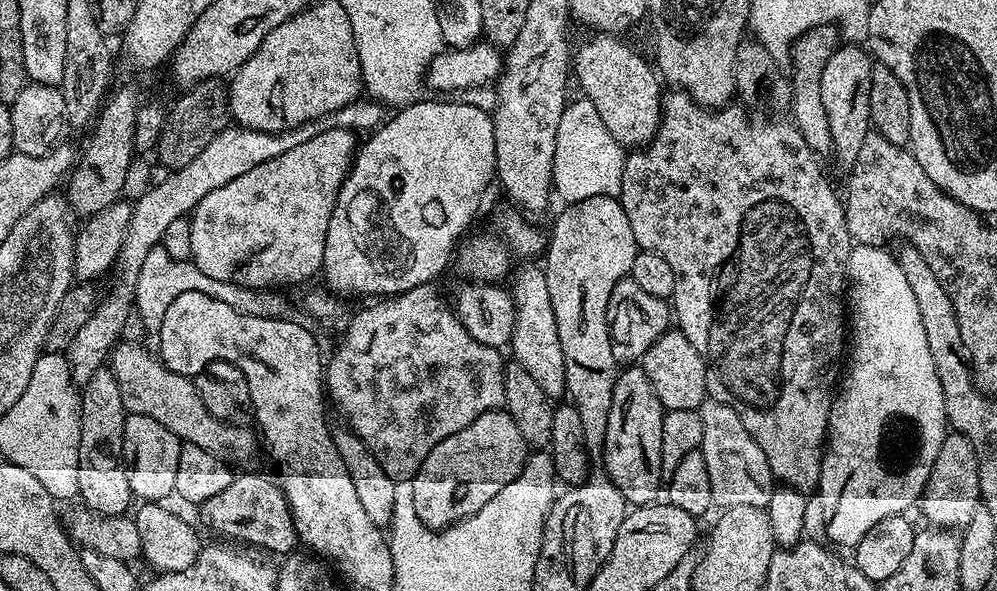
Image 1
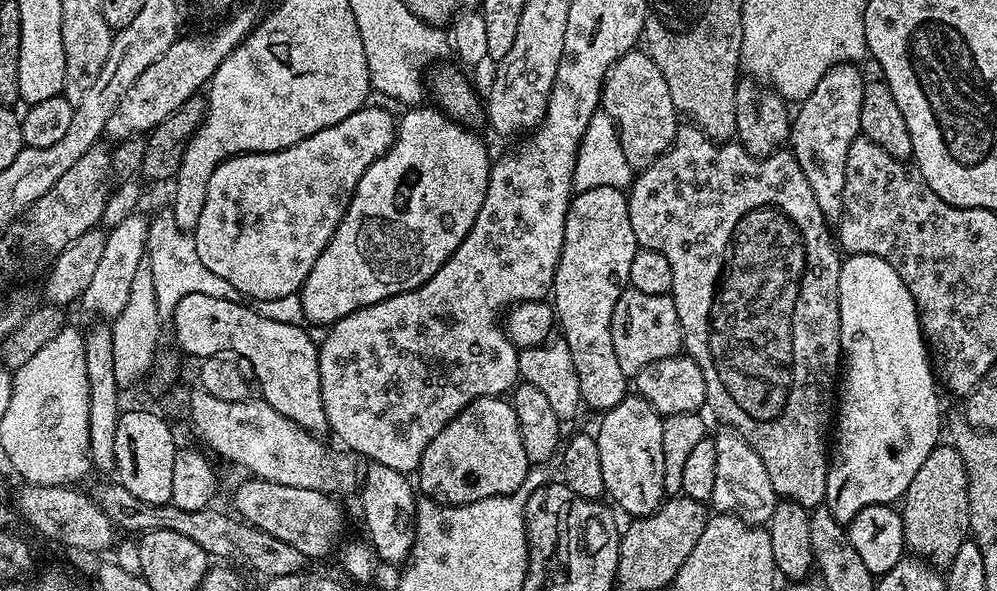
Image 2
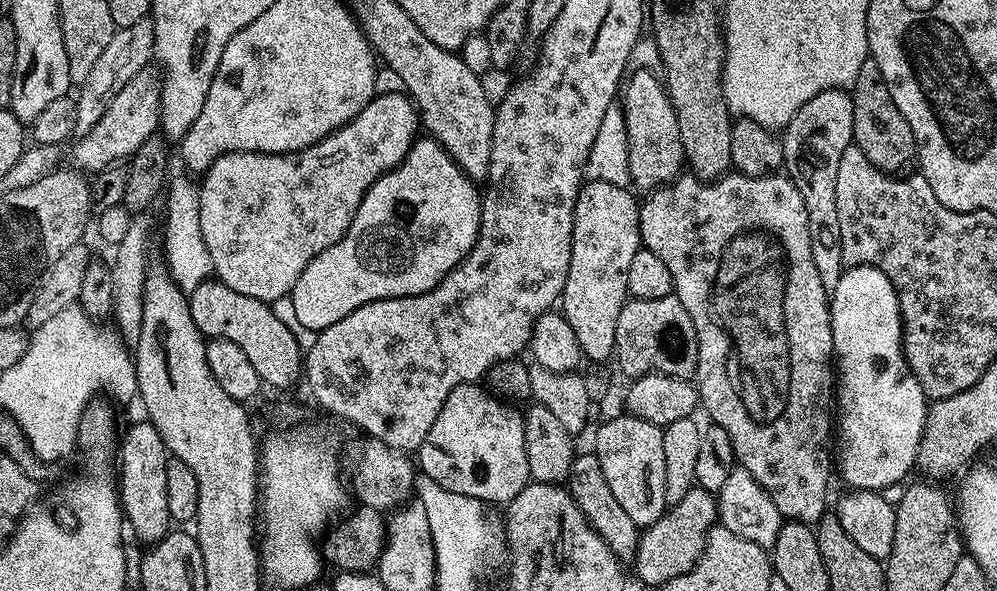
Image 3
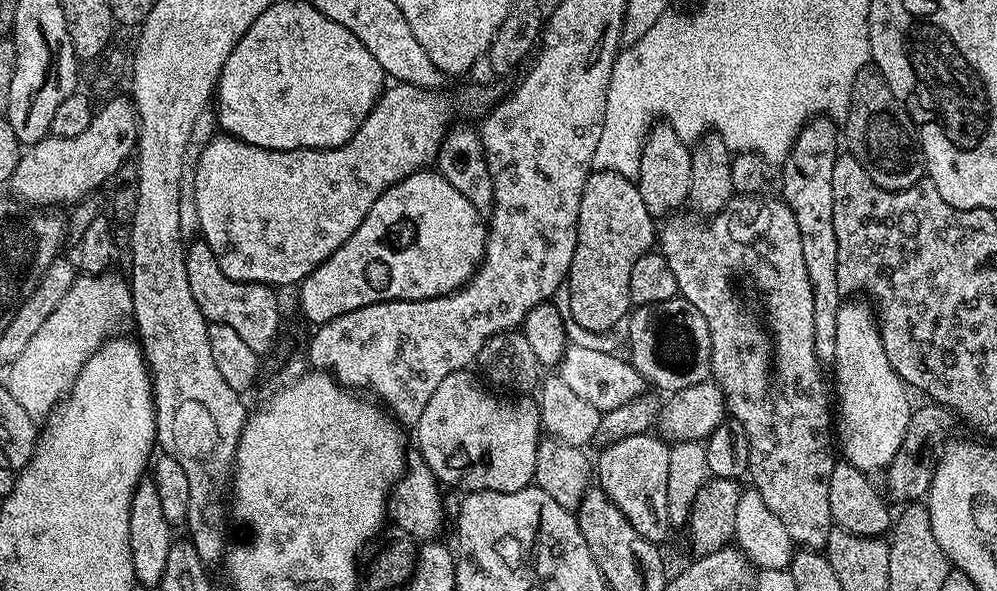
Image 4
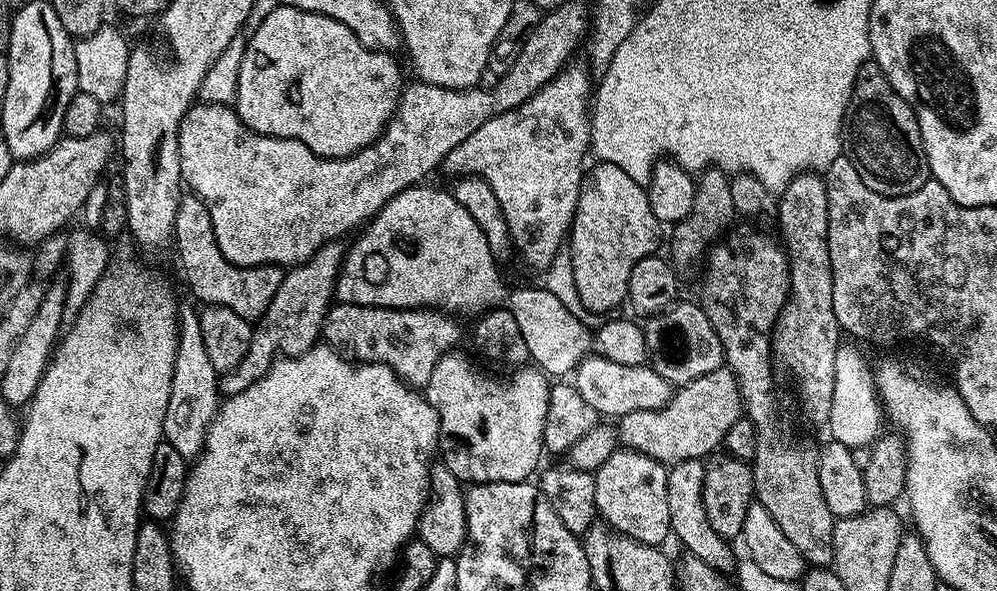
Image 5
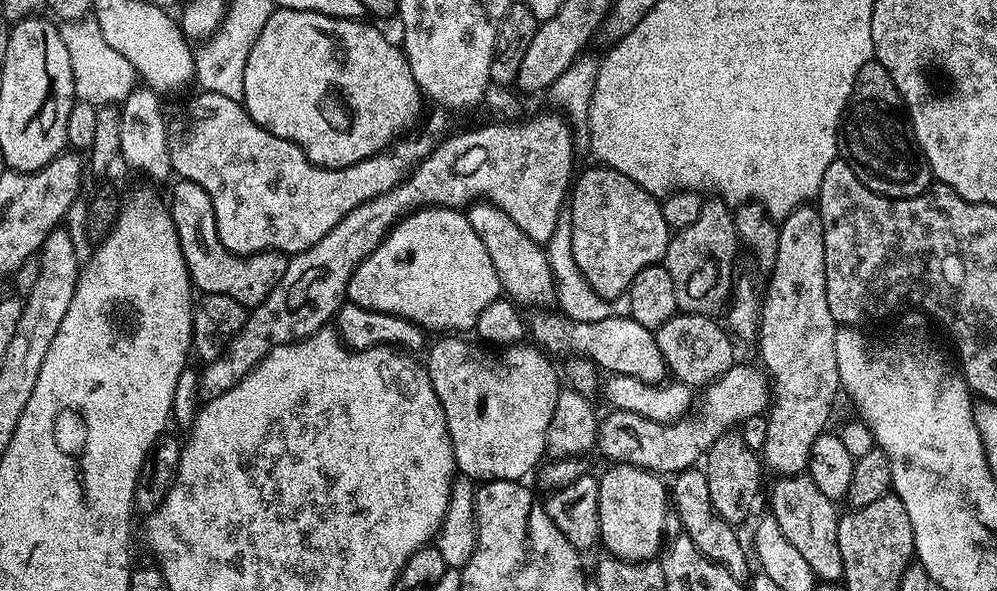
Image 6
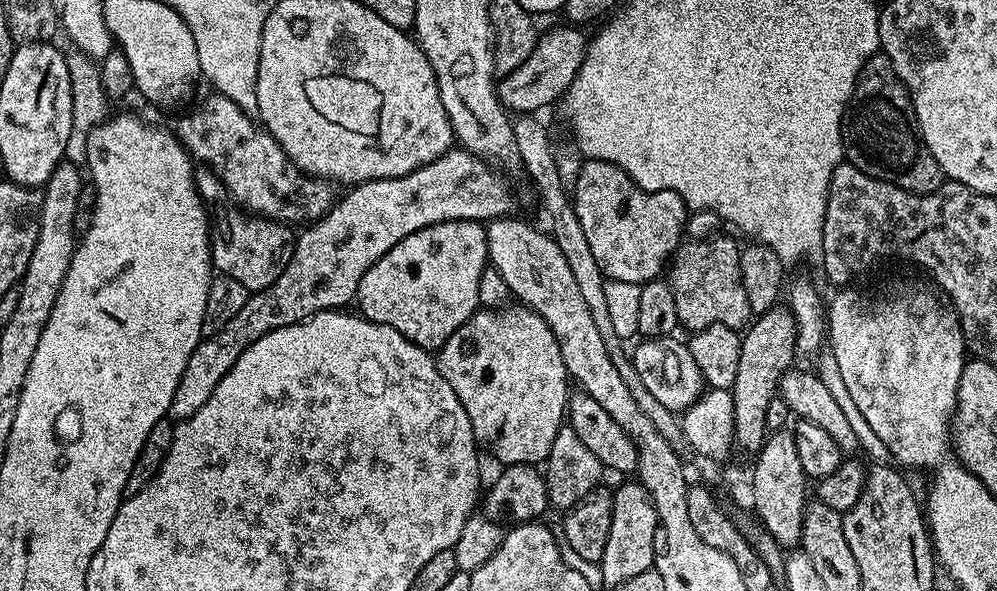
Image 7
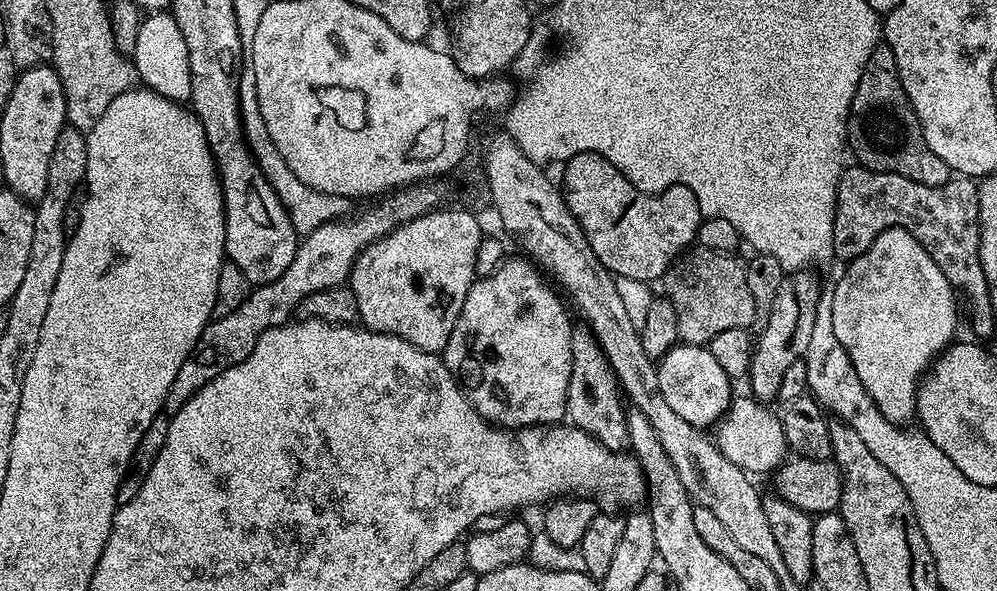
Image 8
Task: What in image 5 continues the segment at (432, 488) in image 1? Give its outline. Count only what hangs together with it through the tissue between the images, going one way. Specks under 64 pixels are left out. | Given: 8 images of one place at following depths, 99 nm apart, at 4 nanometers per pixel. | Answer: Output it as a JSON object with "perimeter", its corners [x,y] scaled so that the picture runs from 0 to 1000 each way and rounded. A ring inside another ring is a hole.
{"perimeter":[[[454,592],[448,596],[447,601],[441,606],[431,633],[427,651],[427,675],[431,687],[435,687],[435,694],[441,709],[441,756],[439,765],[443,773],[443,783],[445,783],[462,816],[468,816],[470,821],[490,819],[491,816],[526,816],[533,807],[530,804],[532,804],[534,797],[536,797],[535,800],[539,797],[538,783],[541,782],[542,772],[544,773],[544,766],[546,765],[546,723],[548,721],[548,694],[552,680],[552,643],[551,638],[547,636],[546,631],[537,619],[522,619],[515,629],[518,631],[516,631],[511,643],[496,643],[493,636],[485,636],[484,626],[481,624],[471,604],[464,602],[461,592]]]}

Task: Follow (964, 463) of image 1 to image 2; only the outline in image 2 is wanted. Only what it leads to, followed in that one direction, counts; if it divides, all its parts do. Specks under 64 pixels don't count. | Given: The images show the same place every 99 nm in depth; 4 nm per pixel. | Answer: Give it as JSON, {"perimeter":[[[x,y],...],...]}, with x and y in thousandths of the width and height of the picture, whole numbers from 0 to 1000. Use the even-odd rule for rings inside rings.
{"perimeter":[[[954,750],[940,755],[925,782],[917,816],[905,841],[907,876],[907,917],[910,932],[940,963],[950,963],[951,954],[961,937],[961,924],[972,912],[971,890],[971,802],[965,768]]]}

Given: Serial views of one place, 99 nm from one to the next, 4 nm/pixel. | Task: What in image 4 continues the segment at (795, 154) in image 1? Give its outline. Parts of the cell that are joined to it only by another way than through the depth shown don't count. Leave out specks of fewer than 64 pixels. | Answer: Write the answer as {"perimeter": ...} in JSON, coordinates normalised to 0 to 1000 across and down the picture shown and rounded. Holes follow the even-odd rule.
{"perimeter":[[[738,328],[731,338],[730,347],[727,349],[723,359],[711,365],[709,369],[699,369],[697,364],[689,362],[690,365],[682,365],[686,362],[674,362],[669,367],[661,381],[660,386],[660,423],[668,437],[668,443],[672,448],[672,457],[676,464],[676,472],[680,477],[680,496],[685,506],[690,508],[696,518],[700,518],[700,525],[704,531],[704,538],[708,538],[708,552],[712,555],[712,619],[714,628],[712,631],[713,641],[716,645],[719,657],[726,670],[726,689],[729,702],[733,706],[735,712],[743,717],[744,728],[747,729],[747,738],[751,748],[751,782],[749,792],[749,804],[754,805],[752,812],[753,824],[760,829],[760,836],[764,836],[764,849],[768,849],[768,856],[772,856],[772,865],[777,870],[784,883],[784,890],[788,890],[788,898],[791,900],[795,922],[801,924],[806,931],[826,931],[829,929],[830,912],[835,902],[837,892],[835,883],[835,871],[832,870],[832,802],[835,800],[835,787],[837,783],[837,773],[835,773],[835,758],[837,765],[837,704],[832,695],[832,657],[826,651],[826,629],[824,621],[824,611],[821,602],[818,601],[818,580],[816,579],[816,497],[814,496],[814,486],[812,484],[812,467],[808,464],[808,440],[804,437],[804,396],[800,396],[800,376],[796,369],[796,362],[792,355],[792,349],[781,330],[774,332],[775,328]]]}

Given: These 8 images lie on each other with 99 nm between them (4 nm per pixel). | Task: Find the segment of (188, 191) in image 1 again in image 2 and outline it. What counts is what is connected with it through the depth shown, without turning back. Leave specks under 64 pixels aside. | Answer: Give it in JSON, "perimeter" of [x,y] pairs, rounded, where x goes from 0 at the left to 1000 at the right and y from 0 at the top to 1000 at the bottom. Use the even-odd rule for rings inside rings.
{"perimeter":[[[137,362],[118,376],[118,382],[107,387],[106,416],[102,423],[102,437],[98,442],[98,452],[90,475],[90,484],[86,484],[82,503],[85,525],[90,533],[96,535],[92,538],[111,545],[121,531],[126,518],[134,462],[139,445],[146,438],[149,374],[147,364]]]}

